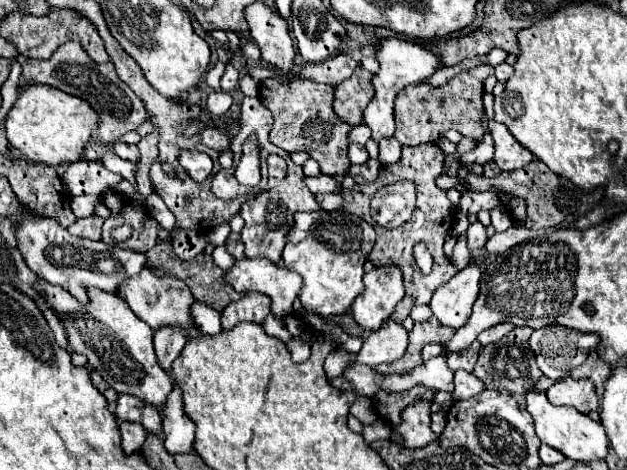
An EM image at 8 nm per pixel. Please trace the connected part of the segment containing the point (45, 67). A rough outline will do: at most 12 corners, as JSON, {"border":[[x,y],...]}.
{"border":[[77,41],[23,65],[27,83],[51,85],[99,113],[105,143],[149,119],[113,63]]}

